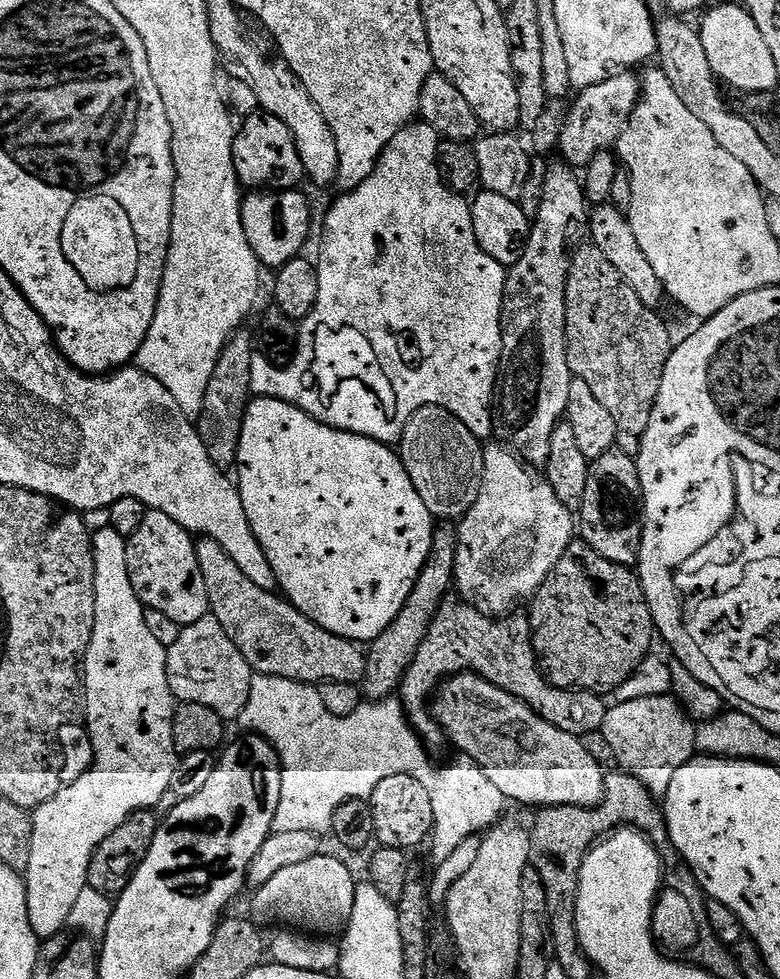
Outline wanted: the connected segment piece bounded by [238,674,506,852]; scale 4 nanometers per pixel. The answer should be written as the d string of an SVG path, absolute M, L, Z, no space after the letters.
M256 674L250 682L250 698L246 698L246 706L238 718L238 724L245 728L245 733L269 740L280 756L282 798L278 802L276 815L277 832L304 830L317 834L331 833L334 814L340 806L351 800L368 800L376 787L386 782L386 778L394 778L394 774L418 778L418 782L422 782L433 797L442 801L436 806L436 822L441 829L448 828L448 837L444 840L448 852L458 850L458 846L462 846L462 842L471 836L487 833L505 815L506 801L502 790L498 790L498 786L486 778L486 774L474 761L460 758L457 764L452 764L449 768L435 768L432 765L432 760L428 757L429 749L408 720L408 713L399 699L364 702L354 714L346 718L334 718L334 714L322 706L319 687L294 682L290 678Z

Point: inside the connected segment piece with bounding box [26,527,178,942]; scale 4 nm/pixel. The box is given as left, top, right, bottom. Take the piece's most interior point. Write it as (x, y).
(126, 697)

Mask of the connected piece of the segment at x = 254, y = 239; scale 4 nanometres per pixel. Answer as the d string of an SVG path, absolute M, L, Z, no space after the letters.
M252 190L241 199L242 230L246 230L246 242L250 242L250 250L260 260L265 269L279 270L286 262L297 259L312 232L312 208L300 190Z

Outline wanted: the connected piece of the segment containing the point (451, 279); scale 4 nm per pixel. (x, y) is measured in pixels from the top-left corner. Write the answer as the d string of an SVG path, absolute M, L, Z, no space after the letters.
M413 122L398 134L394 134L394 138L388 143L386 150L376 163L376 169L372 171L370 178L366 178L366 182L362 182L362 186L358 186L353 192L337 195L337 200L333 202L332 209L329 210L328 217L324 220L324 245L320 248L320 260L317 259L315 261L316 273L318 274L318 302L314 306L312 313L299 325L298 339L295 341L295 343L297 342L296 357L293 358L292 365L290 365L289 368L275 368L274 365L268 364L266 357L260 356L260 354L253 355L252 361L250 362L250 392L253 397L269 396L275 400L293 404L294 407L302 409L307 416L313 416L314 419L321 420L324 424L329 424L331 428L340 428L343 432L353 432L359 436L369 436L371 440L379 440L380 443L387 445L399 441L401 434L406 430L406 422L410 422L412 415L418 410L422 410L422 406L442 406L446 410L450 410L450 414L454 414L454 418L461 420L470 430L470 434L477 436L481 442L488 442L493 439L494 397L498 392L500 351L502 350L502 326L500 325L500 319L502 318L502 306L504 305L504 278L506 268L505 265L494 262L494 258L490 258L490 254L486 254L486 250L482 250L482 246L478 246L478 238L474 238L472 205L461 193L454 192L448 187L445 173L439 165L441 143L442 137L440 137L430 125L423 122Z

